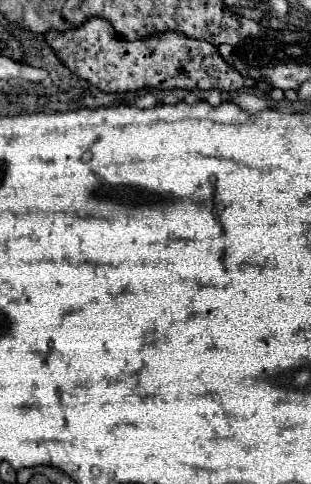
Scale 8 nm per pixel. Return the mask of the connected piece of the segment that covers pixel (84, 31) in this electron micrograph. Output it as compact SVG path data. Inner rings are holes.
M93 17L91 21L85 21L83 25L69 31L47 31L45 41L69 71L87 79L105 93L137 91L143 87L221 91L237 91L247 87L247 79L229 63L225 63L215 45L187 39L187 35L179 31L153 33L143 41L125 41L117 37L109 21ZM177 53L183 53L183 57Z

